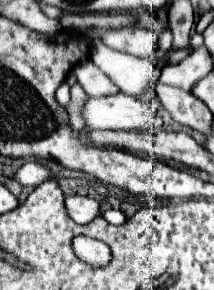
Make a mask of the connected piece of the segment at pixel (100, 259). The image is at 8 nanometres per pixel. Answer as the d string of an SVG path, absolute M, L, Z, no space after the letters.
M87 236L73 238L72 248L80 260L96 267L104 267L111 260L109 247L99 240Z

